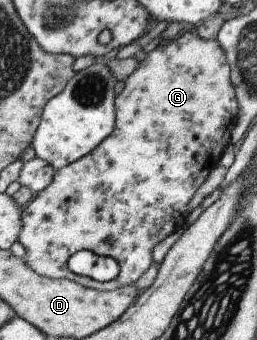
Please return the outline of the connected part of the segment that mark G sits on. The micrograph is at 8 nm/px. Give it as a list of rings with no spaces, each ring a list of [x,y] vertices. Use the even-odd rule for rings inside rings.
[[[185,31],[167,41],[161,41],[146,57],[138,62],[136,68],[123,81],[121,92],[114,97],[114,124],[107,137],[104,137],[88,154],[81,156],[69,165],[64,165],[55,170],[53,179],[47,187],[37,192],[33,200],[28,201],[28,206],[22,209],[22,228],[17,241],[23,246],[25,256],[23,260],[41,276],[57,279],[68,279],[79,285],[96,290],[114,290],[115,288],[133,284],[139,276],[152,264],[151,250],[153,246],[167,235],[173,233],[177,227],[183,227],[187,215],[187,203],[197,188],[205,181],[207,174],[218,165],[218,159],[224,147],[230,140],[230,133],[236,124],[238,105],[232,81],[230,80],[230,67],[226,60],[224,49],[213,40],[199,37],[195,32]],[[81,250],[89,250],[95,255],[109,256],[118,263],[118,275],[106,282],[98,282],[80,275],[75,275],[67,269],[66,261]]]

